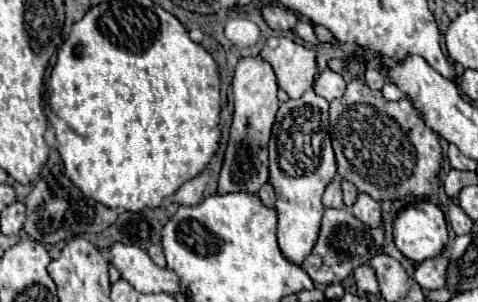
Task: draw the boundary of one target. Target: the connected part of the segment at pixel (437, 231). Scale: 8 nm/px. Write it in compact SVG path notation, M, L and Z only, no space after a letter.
M418 200L416 204L408 204L394 218L394 244L406 258L410 258L416 264L438 256L446 246L446 242L448 242L448 228L444 212L430 200Z

